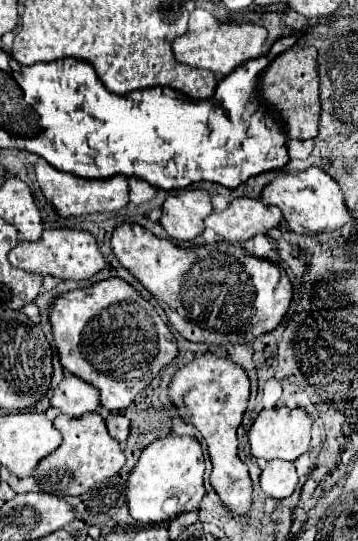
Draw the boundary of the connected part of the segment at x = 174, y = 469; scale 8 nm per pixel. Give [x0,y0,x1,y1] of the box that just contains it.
[127,435,205,525]

